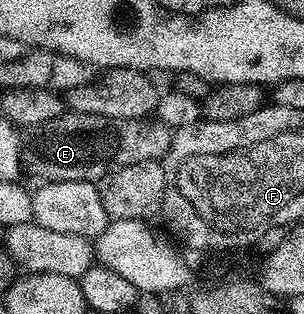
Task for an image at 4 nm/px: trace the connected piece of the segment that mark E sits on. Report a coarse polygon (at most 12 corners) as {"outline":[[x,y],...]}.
{"outline":[[68,111],[27,132],[37,180],[98,181],[163,160],[159,119]]}

